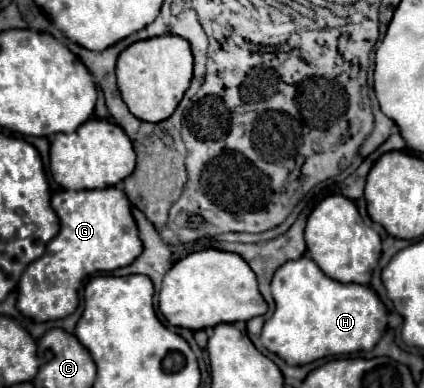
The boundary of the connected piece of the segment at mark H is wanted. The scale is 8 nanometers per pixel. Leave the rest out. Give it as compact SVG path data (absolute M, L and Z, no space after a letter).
M308 256L286 262L286 266L276 270L272 278L272 296L276 310L264 324L260 342L292 366L326 356L372 350L388 326L386 306L370 286L336 282L322 274L318 264Z

